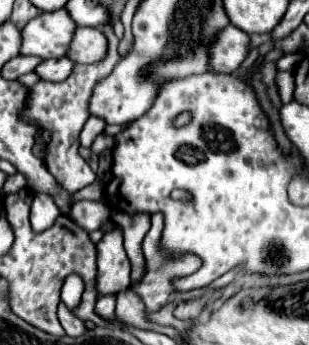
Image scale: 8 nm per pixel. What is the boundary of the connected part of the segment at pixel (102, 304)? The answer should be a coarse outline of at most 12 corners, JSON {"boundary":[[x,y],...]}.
{"boundary":[[105,294],[97,302],[97,314],[115,318],[115,294]]}

